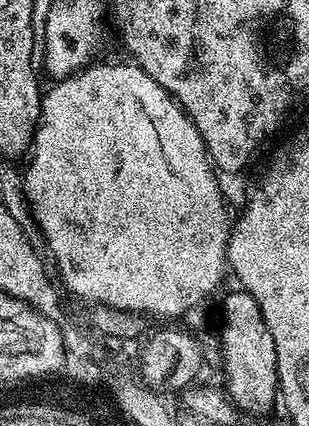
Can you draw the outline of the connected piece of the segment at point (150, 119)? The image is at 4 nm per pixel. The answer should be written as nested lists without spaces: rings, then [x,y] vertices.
[[[127,61],[124,62],[108,62],[105,66],[99,66],[99,64],[85,66],[83,70],[79,70],[76,74],[69,76],[69,78],[59,79],[55,84],[52,84],[49,90],[47,87],[40,104],[40,123],[36,125],[36,137],[33,138],[30,147],[32,159],[29,160],[28,167],[22,170],[22,191],[31,206],[33,220],[40,227],[47,253],[52,253],[52,258],[56,261],[56,270],[60,273],[60,278],[64,281],[65,288],[74,297],[81,298],[84,302],[97,302],[100,308],[120,309],[130,313],[143,314],[152,320],[153,318],[174,318],[174,320],[180,320],[185,312],[189,311],[190,308],[194,308],[195,305],[203,303],[206,300],[204,298],[210,297],[219,288],[220,281],[224,278],[224,270],[226,274],[226,267],[228,266],[228,237],[232,235],[233,219],[231,217],[228,218],[228,206],[224,203],[223,196],[220,195],[220,182],[216,179],[218,177],[217,171],[212,165],[211,158],[208,157],[208,149],[204,147],[202,136],[192,122],[192,119],[185,114],[179,102],[171,97],[168,91],[163,90],[140,66],[129,64]]]

